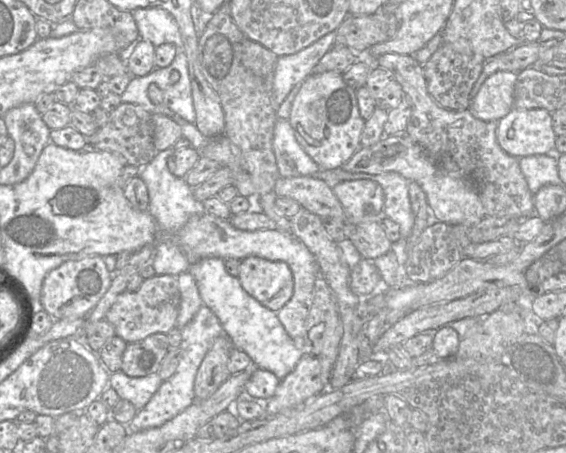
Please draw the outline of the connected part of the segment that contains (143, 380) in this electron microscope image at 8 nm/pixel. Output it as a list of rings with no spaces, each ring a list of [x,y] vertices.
[[[117,371],[110,374],[109,387],[117,392],[120,399],[129,401],[140,410],[148,403],[162,382],[158,373],[130,377],[122,371]]]

